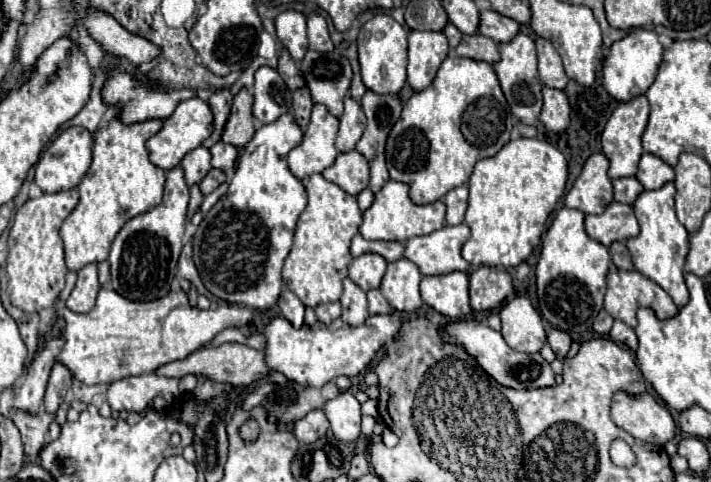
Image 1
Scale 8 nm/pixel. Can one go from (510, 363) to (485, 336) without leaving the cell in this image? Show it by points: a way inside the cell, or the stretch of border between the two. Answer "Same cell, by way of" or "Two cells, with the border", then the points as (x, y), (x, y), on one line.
Same cell, by way of (500, 349)

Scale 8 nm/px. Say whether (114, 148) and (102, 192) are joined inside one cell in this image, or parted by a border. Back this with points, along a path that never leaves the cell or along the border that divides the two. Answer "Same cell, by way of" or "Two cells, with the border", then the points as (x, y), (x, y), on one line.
Same cell, by way of (116, 160), (104, 176)

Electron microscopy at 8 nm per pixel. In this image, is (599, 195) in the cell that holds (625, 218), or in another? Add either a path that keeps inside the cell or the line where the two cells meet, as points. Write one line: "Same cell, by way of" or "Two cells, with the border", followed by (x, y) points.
Two cells, with the border (586, 214), (601, 214), (607, 208), (607, 205), (610, 205), (614, 200)

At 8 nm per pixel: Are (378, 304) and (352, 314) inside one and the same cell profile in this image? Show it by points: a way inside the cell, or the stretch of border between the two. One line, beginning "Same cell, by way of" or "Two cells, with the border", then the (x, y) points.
Two cells, with the border (366, 292), (370, 315)

